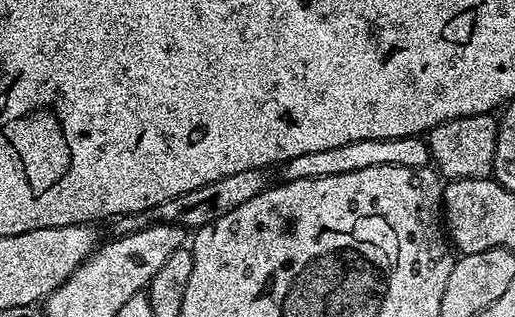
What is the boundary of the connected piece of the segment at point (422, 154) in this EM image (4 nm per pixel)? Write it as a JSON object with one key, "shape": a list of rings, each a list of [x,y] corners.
{"shape":[[[417,135],[408,137],[388,137],[387,139],[369,139],[368,141],[348,141],[348,145],[336,145],[332,149],[320,149],[317,153],[300,153],[300,157],[292,157],[287,163],[281,164],[281,178],[287,183],[301,179],[315,179],[316,177],[336,177],[336,173],[354,173],[356,169],[368,169],[376,165],[400,165],[401,167],[431,166],[430,150],[425,138]]]}

